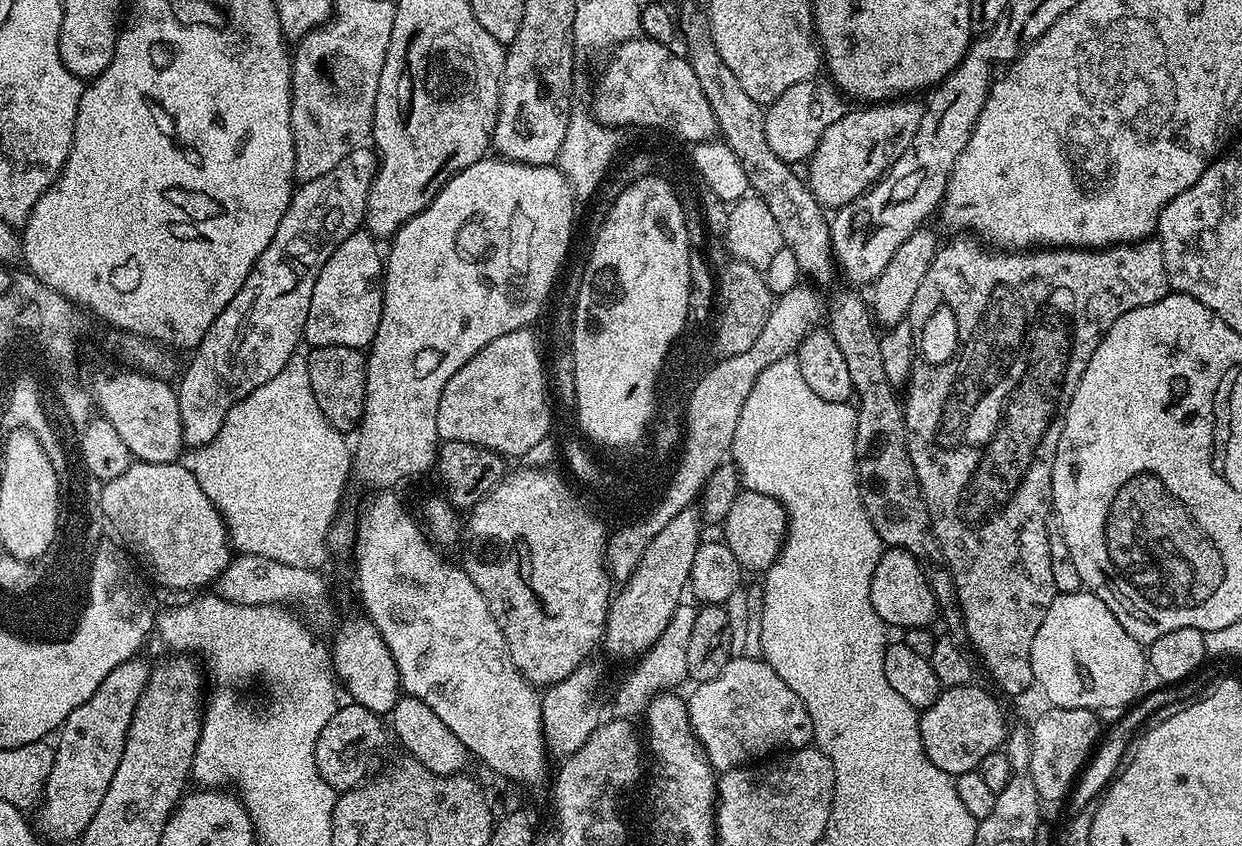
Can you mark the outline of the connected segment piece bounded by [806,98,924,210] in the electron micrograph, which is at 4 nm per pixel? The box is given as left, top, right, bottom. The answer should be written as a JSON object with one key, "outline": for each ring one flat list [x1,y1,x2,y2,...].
{"outline":[[896,98,891,102,872,102,864,108,852,124,856,132,848,136,843,123,832,124,818,142,814,155,807,161,806,183,825,209,835,210,854,198,864,195,894,161,914,142,922,122,924,104,916,98]]}

